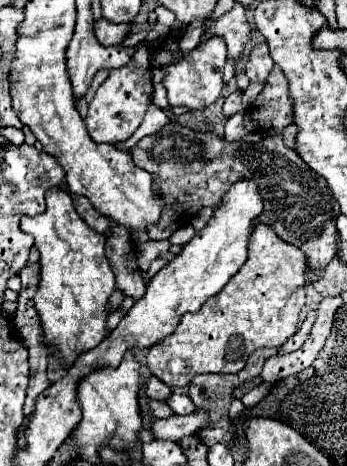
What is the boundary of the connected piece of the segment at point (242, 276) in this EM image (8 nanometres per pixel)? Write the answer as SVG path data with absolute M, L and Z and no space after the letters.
M256 224L250 238L246 264L220 290L220 294L212 296L198 312L184 314L178 328L168 338L164 338L162 344L156 344L154 350L148 352L146 360L150 372L168 386L184 386L198 374L240 372L248 356L258 348L280 348L298 330L298 316L302 306L306 304L304 296L306 268L308 258L304 256L304 252L300 252L300 248L280 240L268 224Z

